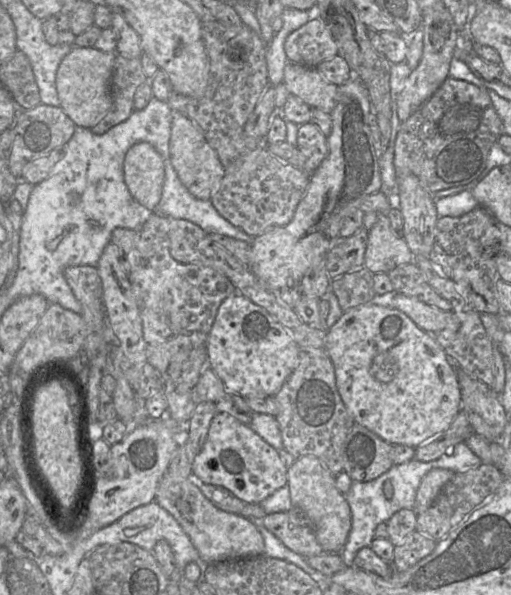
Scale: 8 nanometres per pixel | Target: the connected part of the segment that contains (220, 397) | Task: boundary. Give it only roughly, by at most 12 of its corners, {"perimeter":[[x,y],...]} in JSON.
{"perimeter":[[206,369],[192,398],[249,425],[254,411]]}

